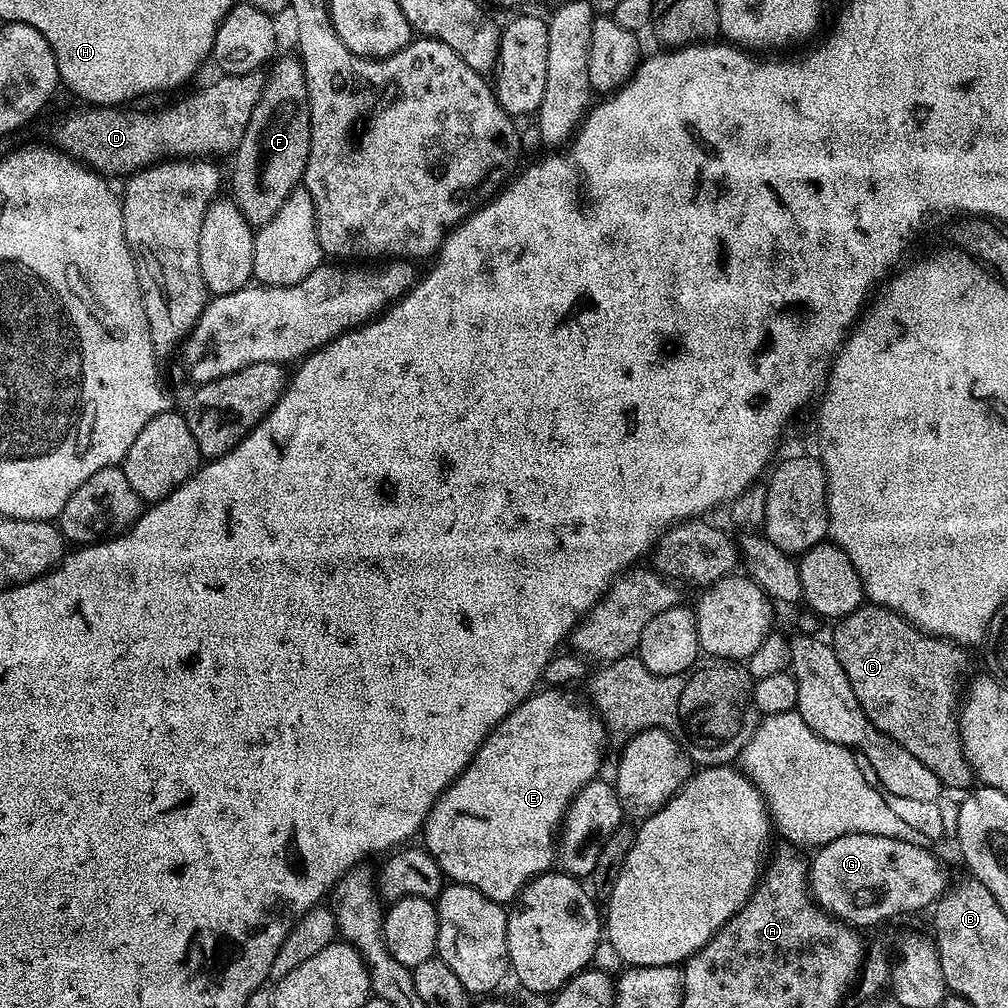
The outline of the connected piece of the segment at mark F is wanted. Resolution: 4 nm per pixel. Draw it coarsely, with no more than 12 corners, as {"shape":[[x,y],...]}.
{"shape":[[277,59],[236,147],[231,199],[268,225],[310,158],[304,67]]}

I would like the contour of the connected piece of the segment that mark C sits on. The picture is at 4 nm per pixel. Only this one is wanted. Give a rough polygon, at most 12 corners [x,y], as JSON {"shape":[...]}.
{"shape":[[871,602],[830,645],[866,718],[971,789],[967,651]]}

